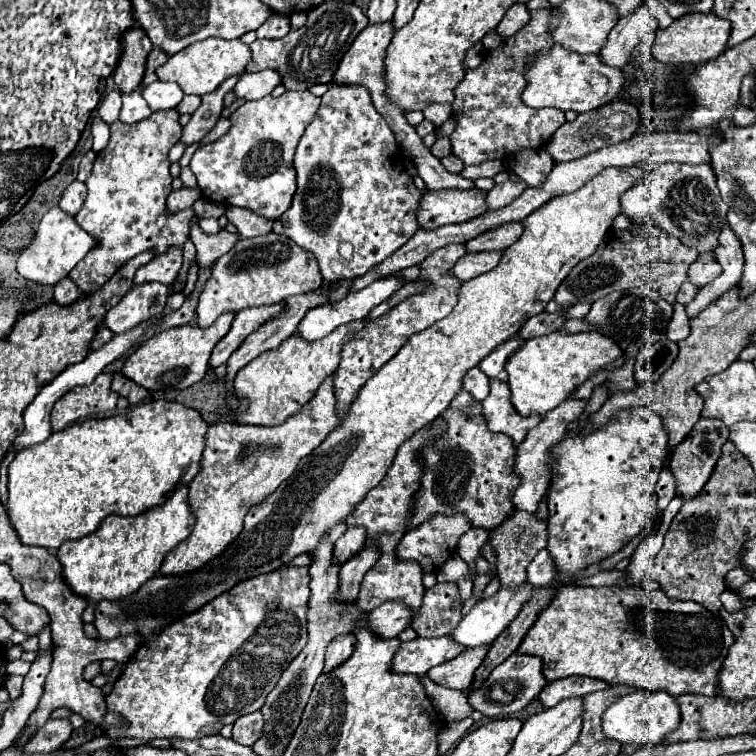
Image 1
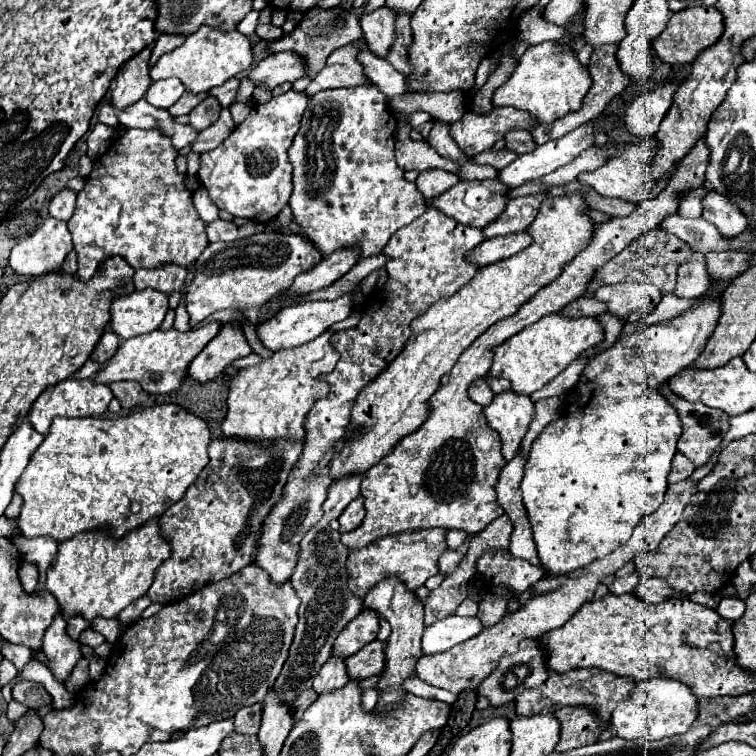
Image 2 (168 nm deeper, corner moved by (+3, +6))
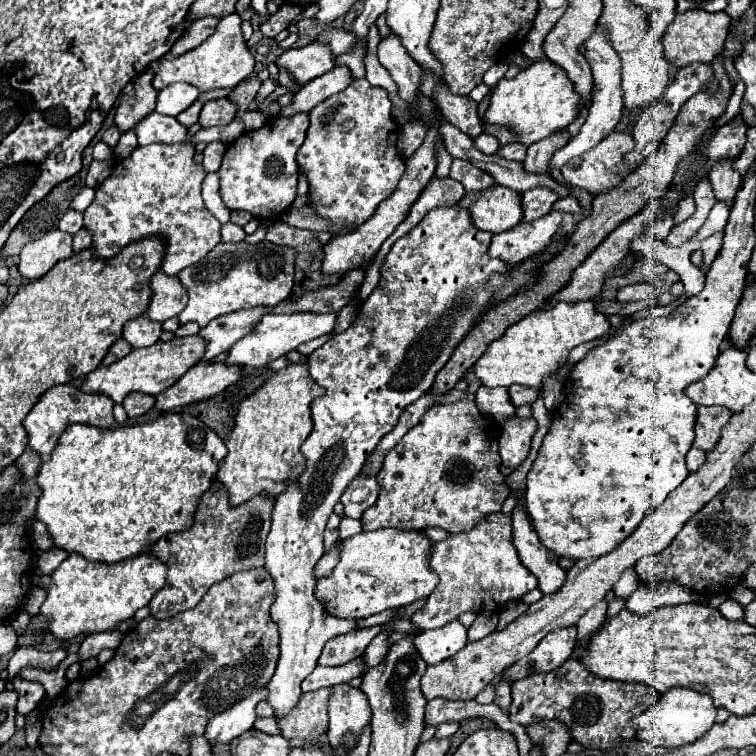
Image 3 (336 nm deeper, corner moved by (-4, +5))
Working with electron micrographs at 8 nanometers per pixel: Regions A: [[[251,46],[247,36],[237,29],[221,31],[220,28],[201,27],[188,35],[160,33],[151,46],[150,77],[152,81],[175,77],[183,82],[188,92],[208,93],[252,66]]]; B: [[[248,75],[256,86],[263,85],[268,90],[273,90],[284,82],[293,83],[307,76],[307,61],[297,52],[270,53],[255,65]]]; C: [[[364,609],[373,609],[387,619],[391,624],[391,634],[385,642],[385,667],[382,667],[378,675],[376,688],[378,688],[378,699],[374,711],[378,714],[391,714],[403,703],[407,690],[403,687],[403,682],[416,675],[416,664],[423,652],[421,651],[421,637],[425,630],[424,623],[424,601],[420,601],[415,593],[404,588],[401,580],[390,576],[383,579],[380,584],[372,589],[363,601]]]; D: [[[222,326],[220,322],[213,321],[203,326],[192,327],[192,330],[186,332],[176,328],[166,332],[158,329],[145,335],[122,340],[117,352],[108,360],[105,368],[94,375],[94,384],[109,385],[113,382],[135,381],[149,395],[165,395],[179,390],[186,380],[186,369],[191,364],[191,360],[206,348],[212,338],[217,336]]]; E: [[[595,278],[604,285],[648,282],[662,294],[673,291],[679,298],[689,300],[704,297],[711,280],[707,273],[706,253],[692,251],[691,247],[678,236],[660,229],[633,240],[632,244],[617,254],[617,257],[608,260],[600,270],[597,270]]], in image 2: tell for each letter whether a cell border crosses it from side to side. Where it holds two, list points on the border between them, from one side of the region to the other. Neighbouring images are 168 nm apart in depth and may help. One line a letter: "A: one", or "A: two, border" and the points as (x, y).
A: two, border (187, 35), (182, 43), (165, 53), (150, 67)
B: one
C: one
D: one
E: two, border (692, 251), (677, 269), (673, 290)

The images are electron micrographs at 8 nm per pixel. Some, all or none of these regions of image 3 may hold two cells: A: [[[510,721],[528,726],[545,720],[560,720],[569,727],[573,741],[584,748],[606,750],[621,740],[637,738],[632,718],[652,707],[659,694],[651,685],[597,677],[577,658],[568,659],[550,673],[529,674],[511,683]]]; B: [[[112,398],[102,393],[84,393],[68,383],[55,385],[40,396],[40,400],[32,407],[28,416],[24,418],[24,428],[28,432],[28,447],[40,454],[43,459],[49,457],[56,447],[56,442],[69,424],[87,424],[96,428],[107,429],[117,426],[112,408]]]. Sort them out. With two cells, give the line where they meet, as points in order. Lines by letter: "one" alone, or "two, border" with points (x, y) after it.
A: one
B: one

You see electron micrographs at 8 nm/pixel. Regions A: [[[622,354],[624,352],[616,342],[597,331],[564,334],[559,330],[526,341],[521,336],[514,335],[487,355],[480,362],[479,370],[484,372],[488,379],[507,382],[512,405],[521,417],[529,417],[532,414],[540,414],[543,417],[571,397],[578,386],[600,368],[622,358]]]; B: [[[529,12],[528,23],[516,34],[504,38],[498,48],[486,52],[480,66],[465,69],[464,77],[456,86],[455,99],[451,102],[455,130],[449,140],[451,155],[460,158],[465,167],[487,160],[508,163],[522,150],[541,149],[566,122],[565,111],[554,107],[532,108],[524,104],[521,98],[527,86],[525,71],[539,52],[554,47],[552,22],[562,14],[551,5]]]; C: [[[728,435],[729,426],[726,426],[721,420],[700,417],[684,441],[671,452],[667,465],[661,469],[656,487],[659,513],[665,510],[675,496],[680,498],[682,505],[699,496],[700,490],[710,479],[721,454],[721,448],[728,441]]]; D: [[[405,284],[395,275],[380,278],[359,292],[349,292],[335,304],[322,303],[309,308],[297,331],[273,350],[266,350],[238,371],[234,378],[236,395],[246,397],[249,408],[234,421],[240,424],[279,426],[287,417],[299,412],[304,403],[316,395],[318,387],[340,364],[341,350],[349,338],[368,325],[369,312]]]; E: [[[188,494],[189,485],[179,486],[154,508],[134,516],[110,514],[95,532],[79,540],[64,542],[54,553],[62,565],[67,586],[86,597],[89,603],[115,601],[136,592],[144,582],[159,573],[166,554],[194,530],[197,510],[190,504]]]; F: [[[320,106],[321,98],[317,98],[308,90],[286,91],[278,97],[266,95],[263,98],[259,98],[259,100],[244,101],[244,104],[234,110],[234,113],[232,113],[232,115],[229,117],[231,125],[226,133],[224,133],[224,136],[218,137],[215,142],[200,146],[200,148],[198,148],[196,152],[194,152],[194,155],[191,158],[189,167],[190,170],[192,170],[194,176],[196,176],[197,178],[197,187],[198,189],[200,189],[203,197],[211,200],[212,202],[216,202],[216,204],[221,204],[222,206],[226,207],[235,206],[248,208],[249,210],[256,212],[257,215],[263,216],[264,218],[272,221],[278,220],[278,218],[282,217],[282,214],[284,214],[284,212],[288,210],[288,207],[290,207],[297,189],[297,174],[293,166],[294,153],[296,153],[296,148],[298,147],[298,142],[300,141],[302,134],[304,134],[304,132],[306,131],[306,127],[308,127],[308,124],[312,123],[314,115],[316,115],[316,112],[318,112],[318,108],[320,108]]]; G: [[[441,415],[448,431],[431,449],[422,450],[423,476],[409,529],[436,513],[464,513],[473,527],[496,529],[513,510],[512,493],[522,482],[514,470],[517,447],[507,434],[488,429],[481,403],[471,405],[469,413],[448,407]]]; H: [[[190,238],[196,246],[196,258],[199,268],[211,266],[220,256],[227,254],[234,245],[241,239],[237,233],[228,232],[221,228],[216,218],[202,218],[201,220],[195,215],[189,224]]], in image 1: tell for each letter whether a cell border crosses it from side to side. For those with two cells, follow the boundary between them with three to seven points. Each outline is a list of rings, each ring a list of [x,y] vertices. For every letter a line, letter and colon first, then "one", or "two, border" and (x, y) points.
A: two, border (525, 341), (507, 360), (504, 366), (507, 381)
B: one
C: two, border (667, 465), (666, 467), (674, 479), (677, 495)
D: two, border (368, 317), (354, 319), (339, 325), (319, 339), (305, 339), (297, 330)
E: one
F: one
G: one
H: two, border (199, 219), (199, 227), (207, 234), (217, 234), (223, 229)

